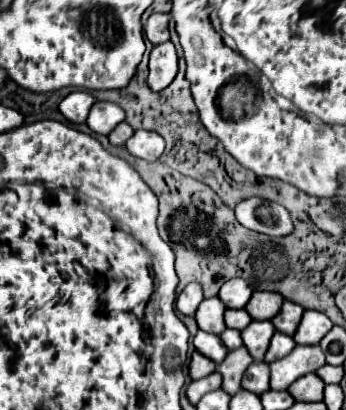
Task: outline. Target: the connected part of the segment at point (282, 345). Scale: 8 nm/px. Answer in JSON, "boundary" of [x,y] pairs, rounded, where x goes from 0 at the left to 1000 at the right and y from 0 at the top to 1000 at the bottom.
{"boundary":[[[792,810],[786,829],[780,829],[780,849],[775,849],[769,868],[763,868],[763,883],[780,888],[780,883],[792,883],[792,878],[803,878],[803,873],[832,868],[850,844],[855,844],[855,834],[844,829],[844,820],[815,815],[815,810]]]}

